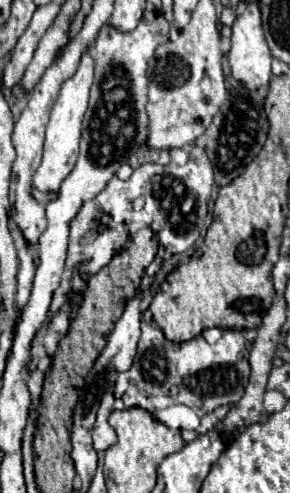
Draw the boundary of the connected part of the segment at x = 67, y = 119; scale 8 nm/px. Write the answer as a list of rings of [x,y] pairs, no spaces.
[[[86,52],[80,60],[76,74],[62,84],[60,96],[58,96],[54,108],[52,108],[52,114],[50,114],[50,122],[48,122],[48,128],[46,128],[42,164],[38,166],[34,178],[32,178],[34,186],[42,192],[56,192],[60,188],[60,182],[72,172],[72,168],[76,164],[76,150],[78,150],[78,142],[80,142],[82,118],[86,114],[86,108],[88,108],[88,94],[90,94],[92,80],[94,80],[94,60]]]

